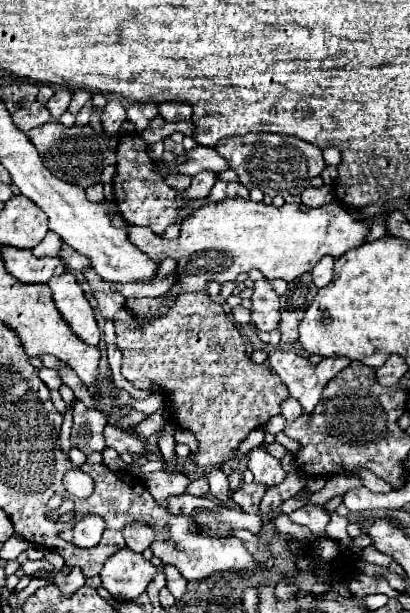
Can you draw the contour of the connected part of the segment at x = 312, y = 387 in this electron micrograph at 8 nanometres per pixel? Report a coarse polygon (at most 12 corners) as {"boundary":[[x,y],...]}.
{"boundary":[[268,352],[304,412],[312,412],[328,380],[350,364],[322,358],[318,366],[294,352]]}

